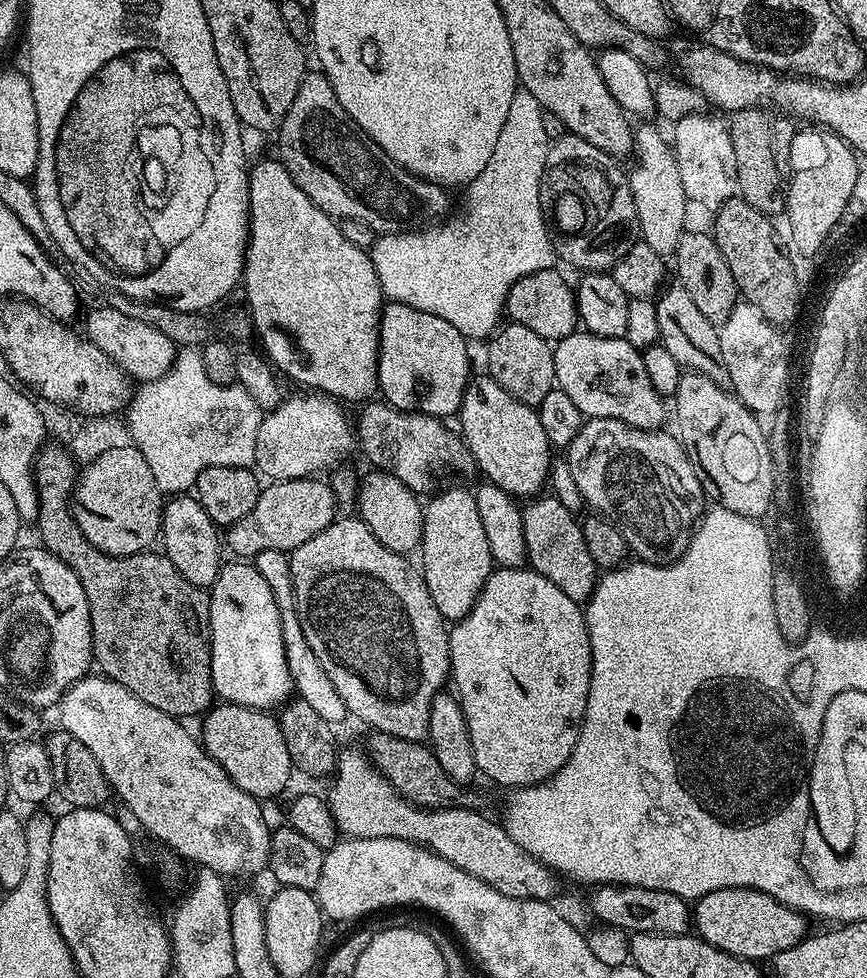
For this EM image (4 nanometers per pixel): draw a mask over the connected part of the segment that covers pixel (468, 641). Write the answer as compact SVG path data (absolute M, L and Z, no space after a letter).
M497 567L484 583L478 602L474 602L470 614L466 614L451 625L448 633L448 645L452 659L450 680L453 685L456 683L454 695L466 714L466 726L470 730L470 746L474 746L474 762L479 775L481 777L489 776L494 783L501 784L504 790L529 788L532 784L541 784L544 780L551 780L555 772L562 770L562 766L570 758L570 754L578 742L580 724L584 720L586 702L590 694L592 647L588 637L588 627L584 621L584 608L577 601L566 598L566 594L562 594L562 590L558 590L558 586L554 586L554 582L550 582L550 578L542 578L542 574L532 571L531 567Z

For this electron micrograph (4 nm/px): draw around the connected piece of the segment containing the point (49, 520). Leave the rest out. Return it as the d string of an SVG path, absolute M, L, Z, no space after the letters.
M48 442L41 447L40 453L36 456L34 475L40 512L34 524L35 527L40 527L39 543L62 562L66 562L66 566L70 566L70 570L78 574L82 590L86 590L86 602L90 606L92 659L95 667L109 680L126 686L126 690L142 698L142 702L166 714L185 718L184 716L199 717L207 713L214 704L210 639L212 631L208 625L209 593L186 582L186 578L178 574L178 566L174 566L174 562L170 562L170 558L159 551L145 550L130 557L106 557L96 555L96 552L88 547L77 531L75 523L68 520L65 513L66 486L72 483L72 467L62 453L64 447L65 445L60 442Z

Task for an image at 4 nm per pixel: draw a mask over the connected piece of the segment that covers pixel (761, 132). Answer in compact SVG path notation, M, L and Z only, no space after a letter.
M743 108L731 113L730 131L736 163L736 187L742 199L750 202L750 206L754 206L760 212L783 213L786 208L786 184L778 174L778 165L774 162L774 150L770 150L772 120L764 112L767 111L760 108Z

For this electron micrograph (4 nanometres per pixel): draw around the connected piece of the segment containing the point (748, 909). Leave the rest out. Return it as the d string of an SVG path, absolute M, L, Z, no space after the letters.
M753 888L714 890L695 901L692 914L694 932L700 939L710 942L710 946L718 946L726 954L753 962L771 961L782 950L798 946L809 935L807 922L805 913Z

